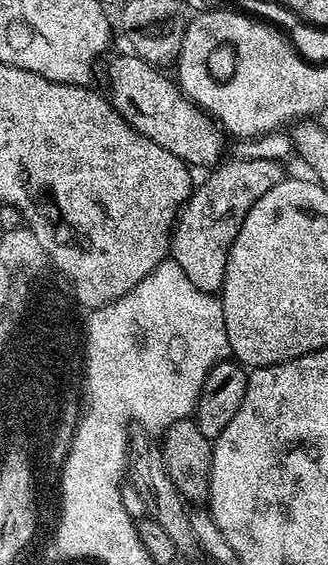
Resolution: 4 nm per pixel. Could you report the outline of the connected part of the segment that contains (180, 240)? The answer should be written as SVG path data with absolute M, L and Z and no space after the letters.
M227 158L219 162L209 172L202 184L190 192L190 200L178 213L174 230L170 237L170 255L188 273L188 277L201 291L221 292L224 269L232 241L240 233L248 209L272 189L274 183L284 178L283 164L272 159Z

